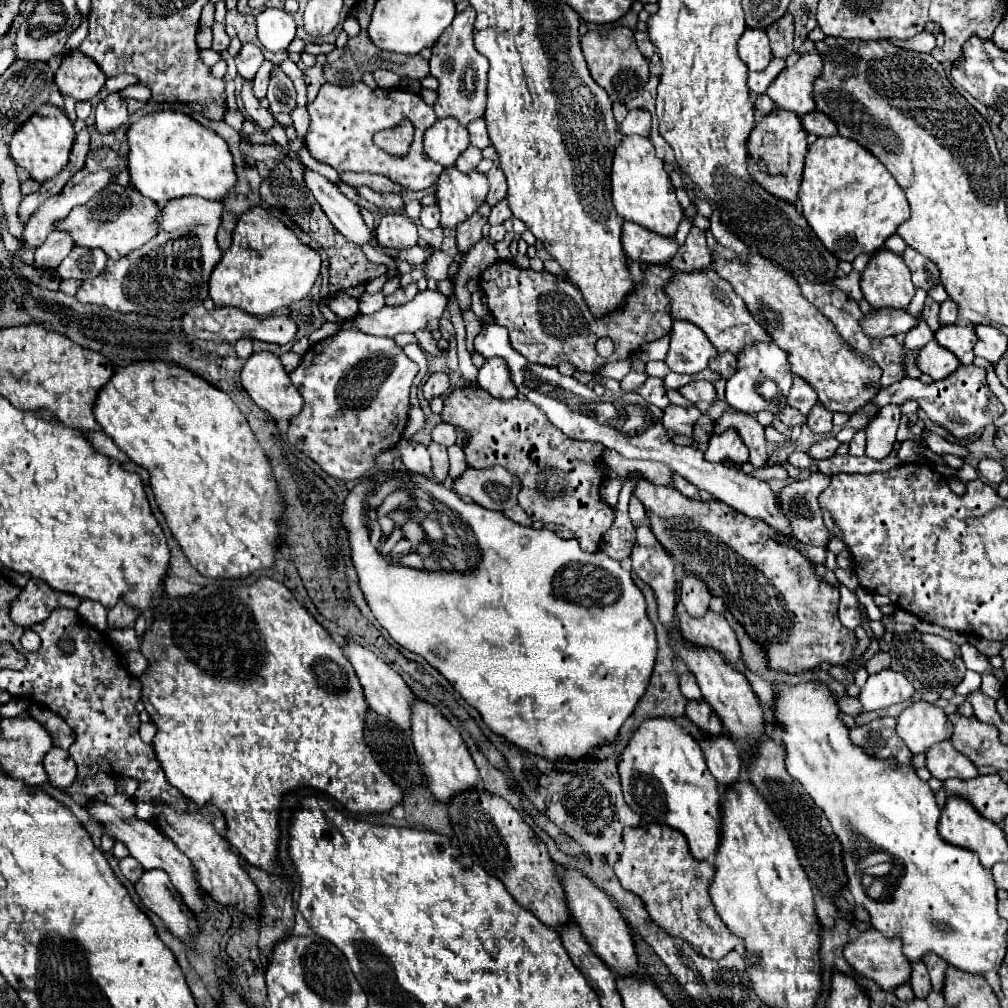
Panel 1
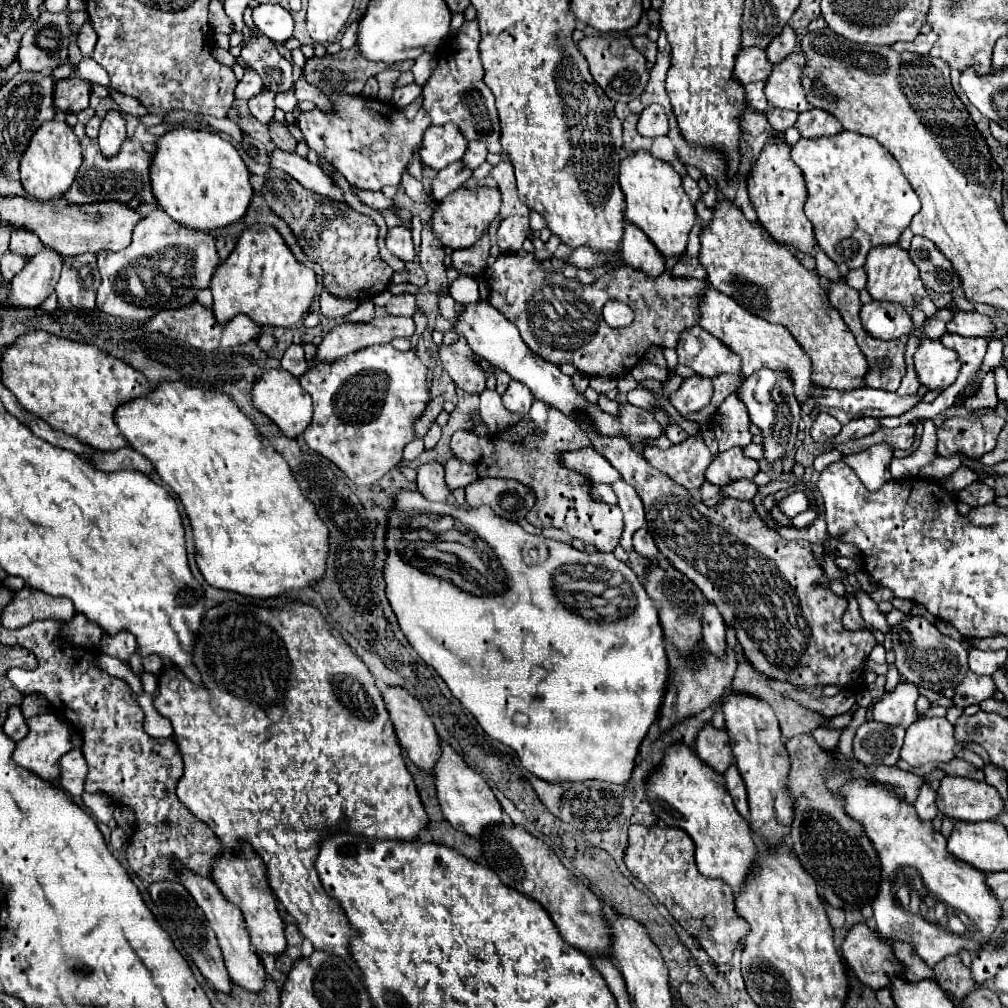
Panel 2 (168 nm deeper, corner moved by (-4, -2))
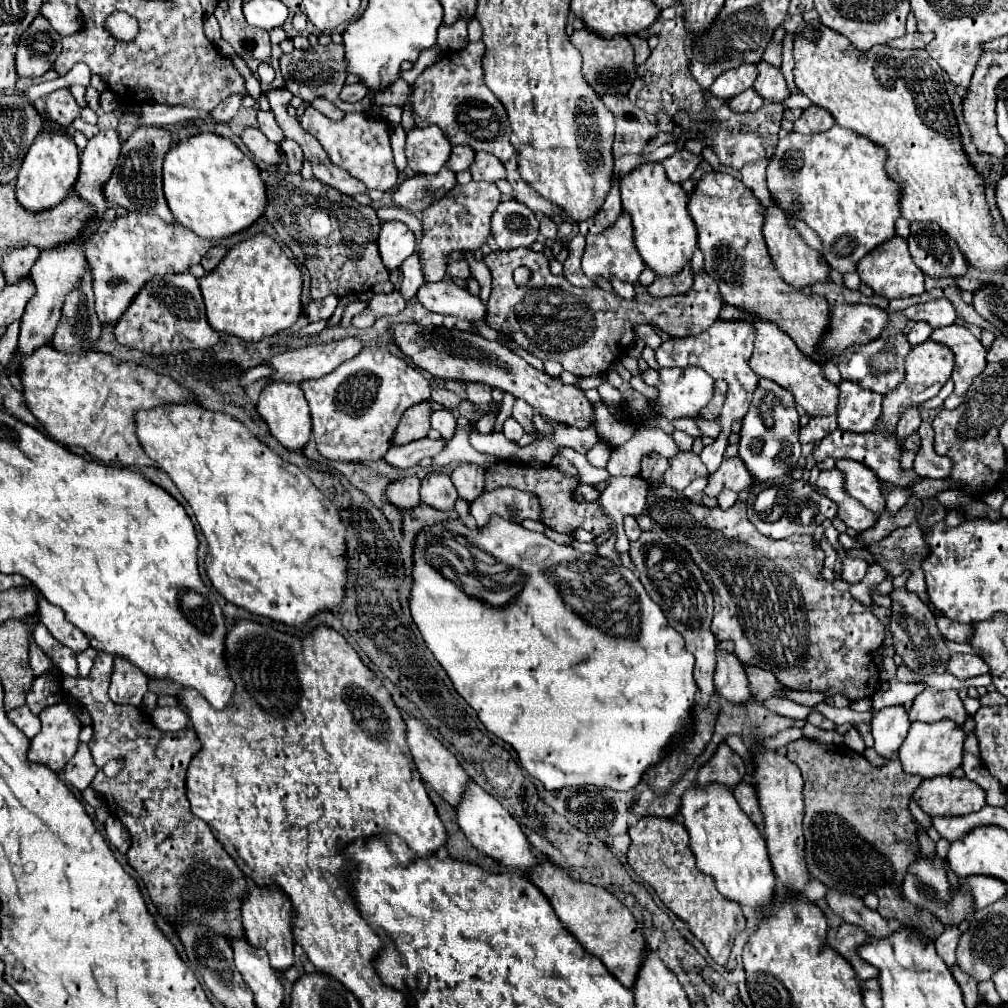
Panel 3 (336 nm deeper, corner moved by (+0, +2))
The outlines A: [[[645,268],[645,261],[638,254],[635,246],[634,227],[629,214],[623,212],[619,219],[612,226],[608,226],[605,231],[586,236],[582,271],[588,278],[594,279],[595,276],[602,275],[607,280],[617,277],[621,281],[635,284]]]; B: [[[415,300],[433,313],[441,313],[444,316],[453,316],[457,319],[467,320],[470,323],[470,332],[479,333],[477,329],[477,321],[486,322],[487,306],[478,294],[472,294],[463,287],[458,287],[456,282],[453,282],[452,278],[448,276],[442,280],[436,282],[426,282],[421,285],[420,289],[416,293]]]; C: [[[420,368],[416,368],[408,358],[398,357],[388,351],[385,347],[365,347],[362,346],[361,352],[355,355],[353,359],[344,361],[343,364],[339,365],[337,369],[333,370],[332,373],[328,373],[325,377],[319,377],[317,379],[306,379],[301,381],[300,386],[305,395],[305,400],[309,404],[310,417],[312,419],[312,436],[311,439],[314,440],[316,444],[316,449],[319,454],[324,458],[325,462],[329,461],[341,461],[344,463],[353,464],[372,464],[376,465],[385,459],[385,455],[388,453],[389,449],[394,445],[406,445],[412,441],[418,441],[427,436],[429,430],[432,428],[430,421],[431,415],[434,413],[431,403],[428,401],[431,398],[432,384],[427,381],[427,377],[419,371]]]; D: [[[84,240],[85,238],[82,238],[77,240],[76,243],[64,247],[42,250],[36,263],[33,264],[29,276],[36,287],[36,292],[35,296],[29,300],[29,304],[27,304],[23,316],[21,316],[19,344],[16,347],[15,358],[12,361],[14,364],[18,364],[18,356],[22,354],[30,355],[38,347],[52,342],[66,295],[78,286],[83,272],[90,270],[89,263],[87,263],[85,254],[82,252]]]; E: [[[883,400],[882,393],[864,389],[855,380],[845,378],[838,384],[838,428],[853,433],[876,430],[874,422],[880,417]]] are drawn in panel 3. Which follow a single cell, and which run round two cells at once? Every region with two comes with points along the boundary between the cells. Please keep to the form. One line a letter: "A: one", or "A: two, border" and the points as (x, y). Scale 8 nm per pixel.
A: one
B: one
C: two, border (427, 400), (420, 400), (411, 405), (401, 415), (392, 437), (393, 443)
D: one
E: one

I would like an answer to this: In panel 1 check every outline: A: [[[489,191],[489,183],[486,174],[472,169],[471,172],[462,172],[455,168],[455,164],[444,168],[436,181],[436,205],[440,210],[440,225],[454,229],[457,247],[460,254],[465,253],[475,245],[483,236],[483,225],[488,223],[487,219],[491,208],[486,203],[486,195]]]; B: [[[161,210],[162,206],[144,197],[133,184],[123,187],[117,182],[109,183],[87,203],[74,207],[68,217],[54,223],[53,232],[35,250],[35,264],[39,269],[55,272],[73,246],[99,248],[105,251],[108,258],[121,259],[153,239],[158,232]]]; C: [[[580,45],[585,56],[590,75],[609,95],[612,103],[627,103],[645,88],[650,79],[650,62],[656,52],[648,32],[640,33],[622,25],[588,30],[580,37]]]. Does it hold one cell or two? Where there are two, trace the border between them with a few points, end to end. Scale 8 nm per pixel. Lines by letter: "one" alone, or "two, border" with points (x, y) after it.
A: two, border (485, 202), (469, 216), (454, 229)
B: two, border (55, 229), (64, 230), (75, 245)
C: two, border (634, 32), (633, 37), (636, 47), (648, 60)

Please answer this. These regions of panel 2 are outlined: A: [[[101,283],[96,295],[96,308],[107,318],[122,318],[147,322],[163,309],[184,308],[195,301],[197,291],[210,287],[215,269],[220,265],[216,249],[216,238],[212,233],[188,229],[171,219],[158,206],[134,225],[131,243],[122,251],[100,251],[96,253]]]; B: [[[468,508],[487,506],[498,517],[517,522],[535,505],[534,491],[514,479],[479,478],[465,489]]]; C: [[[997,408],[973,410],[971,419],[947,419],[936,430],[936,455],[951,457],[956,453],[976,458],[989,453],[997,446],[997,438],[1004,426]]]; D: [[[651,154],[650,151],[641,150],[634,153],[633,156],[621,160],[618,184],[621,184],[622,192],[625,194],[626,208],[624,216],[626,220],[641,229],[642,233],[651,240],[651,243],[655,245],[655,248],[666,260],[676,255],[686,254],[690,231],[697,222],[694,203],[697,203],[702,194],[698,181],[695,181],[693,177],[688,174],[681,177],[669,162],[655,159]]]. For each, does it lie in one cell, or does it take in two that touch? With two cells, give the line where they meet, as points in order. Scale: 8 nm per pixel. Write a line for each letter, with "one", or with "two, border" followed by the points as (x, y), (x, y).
A: one
B: one
C: one
D: two, border (682, 177), (682, 189), (693, 204)

